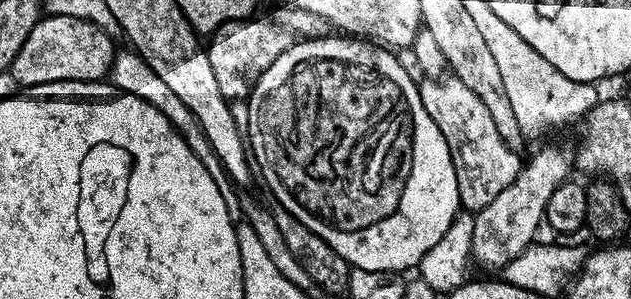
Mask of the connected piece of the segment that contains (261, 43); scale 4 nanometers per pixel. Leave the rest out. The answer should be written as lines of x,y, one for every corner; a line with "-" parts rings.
235,18
232,22
226,22
223,26
217,26
209,35
210,42
206,46
208,64
212,64
212,72
216,74
216,84
220,87
220,92
228,100
246,100
254,91
256,80
288,48
292,48
296,41
296,36
288,32
288,28
280,28
272,20
266,22
254,22
244,18

